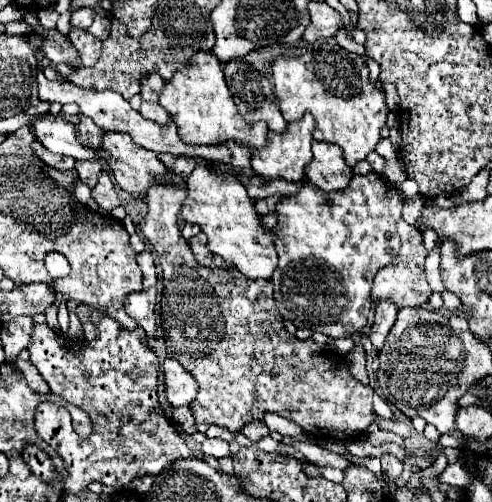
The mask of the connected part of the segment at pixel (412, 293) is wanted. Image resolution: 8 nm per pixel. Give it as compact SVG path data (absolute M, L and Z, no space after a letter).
M399 222L397 224L397 232L401 236L401 242L403 242L403 248L397 256L397 260L391 264L391 266L385 266L383 270L379 270L379 274L375 276L373 280L373 300L381 300L381 298L389 298L393 300L395 304L399 306L421 306L429 300L431 296L431 288L427 284L427 278L425 278L425 256L427 256L427 248L423 244L423 238L421 238L421 232L413 226L409 226L407 222Z

